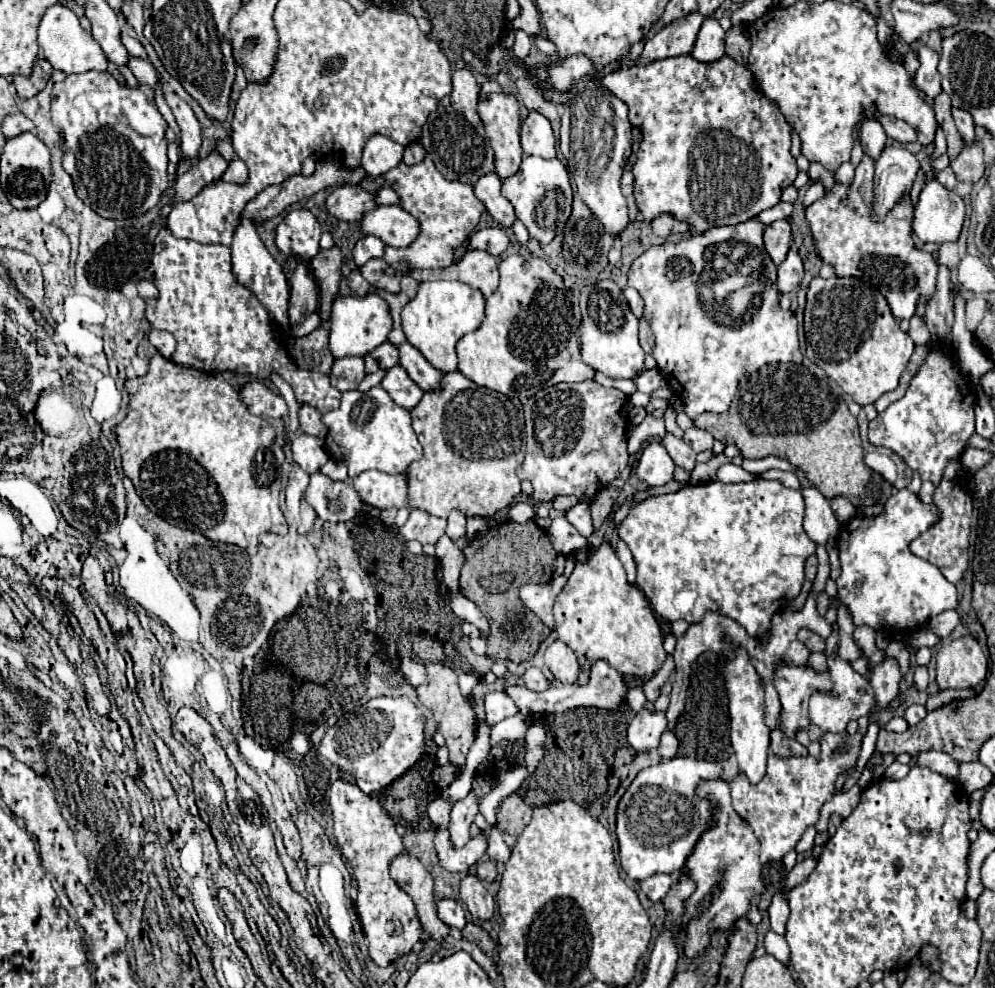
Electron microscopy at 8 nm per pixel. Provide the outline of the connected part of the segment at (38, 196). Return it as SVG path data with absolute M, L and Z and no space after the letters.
M23 133L7 139L1 153L1 187L15 209L33 209L45 199L51 183L49 157L49 149L35 133Z

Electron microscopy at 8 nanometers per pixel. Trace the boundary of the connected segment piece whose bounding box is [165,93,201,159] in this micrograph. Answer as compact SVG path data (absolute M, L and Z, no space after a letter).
M167 93L165 97L181 129L181 159L195 159L201 149L201 125L193 109L177 93Z

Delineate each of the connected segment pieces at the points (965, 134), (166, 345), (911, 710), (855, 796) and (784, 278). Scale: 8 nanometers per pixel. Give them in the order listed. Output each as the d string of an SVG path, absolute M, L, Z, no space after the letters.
M953 109L953 119L955 119L955 125L957 125L963 141L965 143L975 143L977 135L975 135L975 125L973 125L971 113L967 113L963 109Z
M153 329L149 333L149 341L153 347L157 347L157 351L163 355L163 357L171 357L173 351L175 351L175 337L169 333L169 331L159 331L159 329Z
M909 705L907 711L903 713L903 717L905 717L905 721L907 721L909 725L917 725L925 715L927 715L927 711L925 711L923 705Z
M855 785L851 791L847 791L847 793L837 793L823 809L821 809L821 821L817 823L817 833L823 833L825 829L827 829L827 819L829 819L829 815L831 813L839 813L841 817L847 817L847 815L851 815L851 811L857 807L857 803L859 803L859 797L861 797L861 787L859 785Z
M791 249L787 259L779 265L779 279L777 279L779 291L781 293L795 291L799 287L801 279L803 279L803 261L801 261L799 253L795 249Z

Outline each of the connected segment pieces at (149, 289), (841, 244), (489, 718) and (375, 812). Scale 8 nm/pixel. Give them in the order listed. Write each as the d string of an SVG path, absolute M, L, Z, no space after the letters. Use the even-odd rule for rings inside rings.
M143 279L143 281L137 283L137 291L139 291L139 295L143 299L157 299L157 295L159 295L157 287L153 285L153 281L147 281L147 279Z
M865 155L861 165L855 169L853 183L849 187L837 183L823 199L807 207L805 217L817 243L819 257L823 263L835 267L835 275L867 281L885 295L895 317L911 317L917 303L927 303L935 293L939 265L931 253L917 249L911 239L913 207L909 205L909 195L901 197L901 201L887 213L885 221L871 221L873 165L873 159Z
M493 691L493 693L489 693L487 697L485 697L485 723L489 725L489 727L493 727L493 725L497 725L499 721L503 721L503 719L507 719L507 717L511 717L511 715L517 715L519 713L519 709L517 709L517 705L507 697L507 693L497 693L497 691Z
M337 779L331 783L329 807L333 815L333 835L343 857L349 861L357 883L355 911L359 913L363 933L369 939L369 957L385 967L399 955L411 951L423 933L413 899L389 877L391 861L405 853L403 839L397 835L393 819L383 811L379 801L363 793L351 781Z

